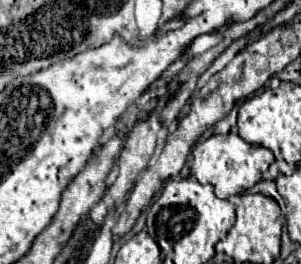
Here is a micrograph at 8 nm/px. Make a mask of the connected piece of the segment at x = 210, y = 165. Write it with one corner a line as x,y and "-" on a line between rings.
215,134
193,148
191,174
195,174
201,184
213,184
217,198
229,198
255,186
261,180
261,170
267,170
274,161
274,155
267,148
247,144
237,134

